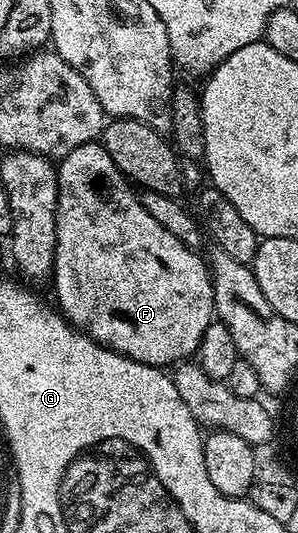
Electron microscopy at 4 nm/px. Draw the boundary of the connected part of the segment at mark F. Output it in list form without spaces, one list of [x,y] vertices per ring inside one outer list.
[[[98,140],[73,147],[69,155],[61,158],[57,168],[59,170],[59,202],[57,203],[57,247],[55,248],[53,282],[55,281],[56,299],[54,300],[63,316],[74,328],[80,329],[82,333],[88,333],[98,345],[104,345],[107,349],[123,353],[146,365],[171,367],[184,359],[194,358],[199,351],[201,335],[205,335],[205,327],[209,327],[209,323],[215,317],[215,296],[211,286],[211,270],[208,262],[204,258],[202,261],[196,250],[185,247],[185,243],[181,243],[177,235],[169,235],[169,231],[165,231],[165,227],[161,227],[161,223],[157,223],[157,219],[153,219],[153,215],[145,211],[145,207],[139,201],[139,193],[133,188],[132,182],[128,181],[123,172],[115,166],[109,151]]]

